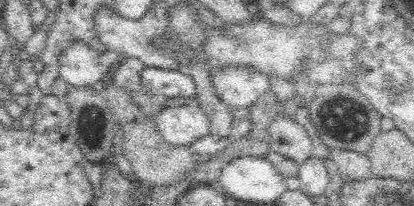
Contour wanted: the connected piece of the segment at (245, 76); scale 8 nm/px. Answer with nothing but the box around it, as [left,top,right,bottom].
[211,66,270,111]

